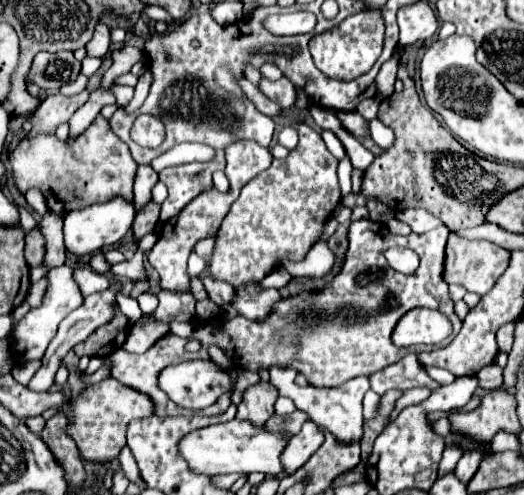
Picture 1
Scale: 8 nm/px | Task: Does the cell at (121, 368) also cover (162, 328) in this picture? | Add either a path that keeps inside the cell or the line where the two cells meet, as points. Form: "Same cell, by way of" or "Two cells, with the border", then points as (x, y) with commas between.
Two cells, with the border (122, 348), (128, 353), (144, 354), (158, 341), (172, 334)

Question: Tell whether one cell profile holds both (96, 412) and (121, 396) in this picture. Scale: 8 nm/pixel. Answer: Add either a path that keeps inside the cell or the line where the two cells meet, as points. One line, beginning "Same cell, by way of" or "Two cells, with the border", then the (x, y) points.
Same cell, by way of (112, 402)

